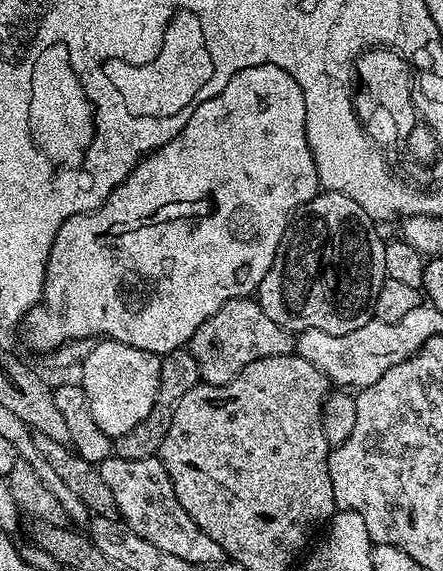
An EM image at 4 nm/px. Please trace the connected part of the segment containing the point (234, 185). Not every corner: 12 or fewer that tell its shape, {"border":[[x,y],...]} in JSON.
{"border":[[249,66],[56,232],[34,350],[183,349],[320,193]]}

